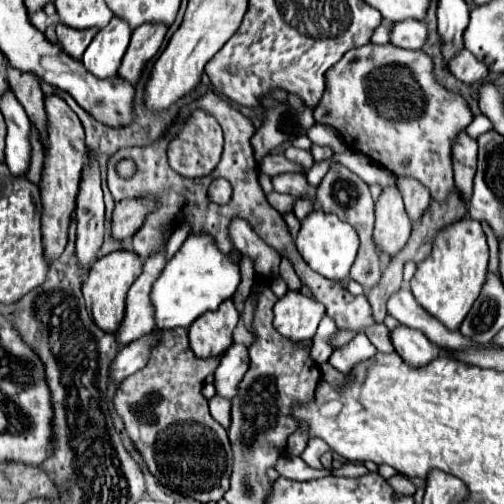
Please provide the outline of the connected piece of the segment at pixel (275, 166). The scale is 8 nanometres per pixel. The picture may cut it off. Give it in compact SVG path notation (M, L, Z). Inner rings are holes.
M269 153L269 155L265 155L265 159L261 159L259 171L265 173L265 175L269 175L269 177L273 177L273 175L279 175L279 173L297 173L299 165L287 161L285 155Z

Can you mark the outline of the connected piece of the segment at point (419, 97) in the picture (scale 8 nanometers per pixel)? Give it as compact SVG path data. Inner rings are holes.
M367 43L347 51L341 61L325 73L325 93L317 109L313 109L313 117L315 123L337 129L339 135L347 141L347 145L353 145L355 151L361 151L363 155L371 157L397 177L417 179L429 189L433 201L445 203L451 191L455 191L451 151L453 143L457 141L457 135L473 121L473 113L459 93L443 87L437 81L433 73L433 61L421 49L415 51L401 49L391 43Z

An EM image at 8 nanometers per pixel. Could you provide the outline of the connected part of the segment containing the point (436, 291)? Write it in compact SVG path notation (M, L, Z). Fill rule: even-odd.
M461 219L435 237L431 255L417 265L417 273L411 279L411 293L417 303L435 319L439 319L449 331L457 331L465 315L481 295L481 287L487 279L489 245L481 223L475 219Z

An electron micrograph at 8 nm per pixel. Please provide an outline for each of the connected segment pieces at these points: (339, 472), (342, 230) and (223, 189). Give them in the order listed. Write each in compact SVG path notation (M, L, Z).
M345 463L340 469L331 469L331 474L335 476L360 477L365 473L368 470L362 463Z
M313 211L305 221L301 221L301 231L297 237L297 249L305 263L327 279L347 279L349 269L355 261L359 249L359 237L349 223L337 219L337 215L327 215L323 211Z
M215 179L209 187L209 197L211 197L211 201L225 205L231 199L231 185L225 179Z

